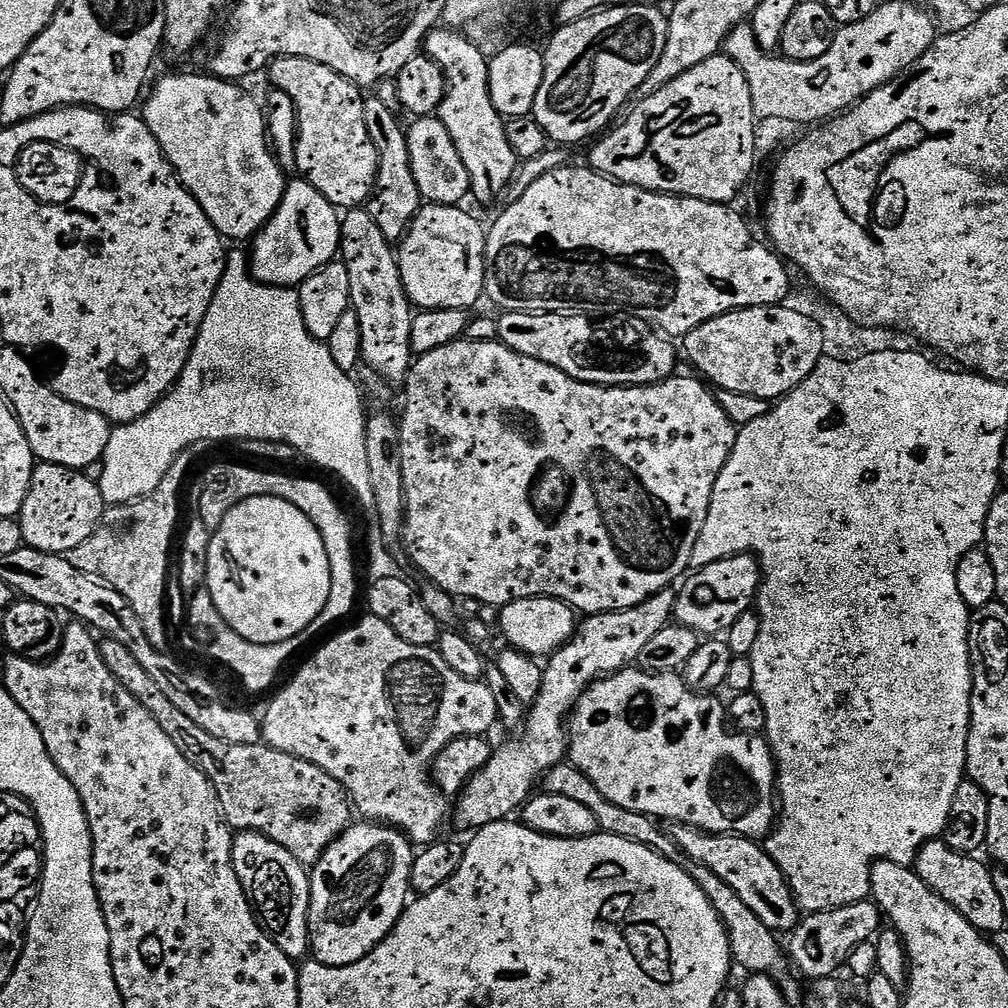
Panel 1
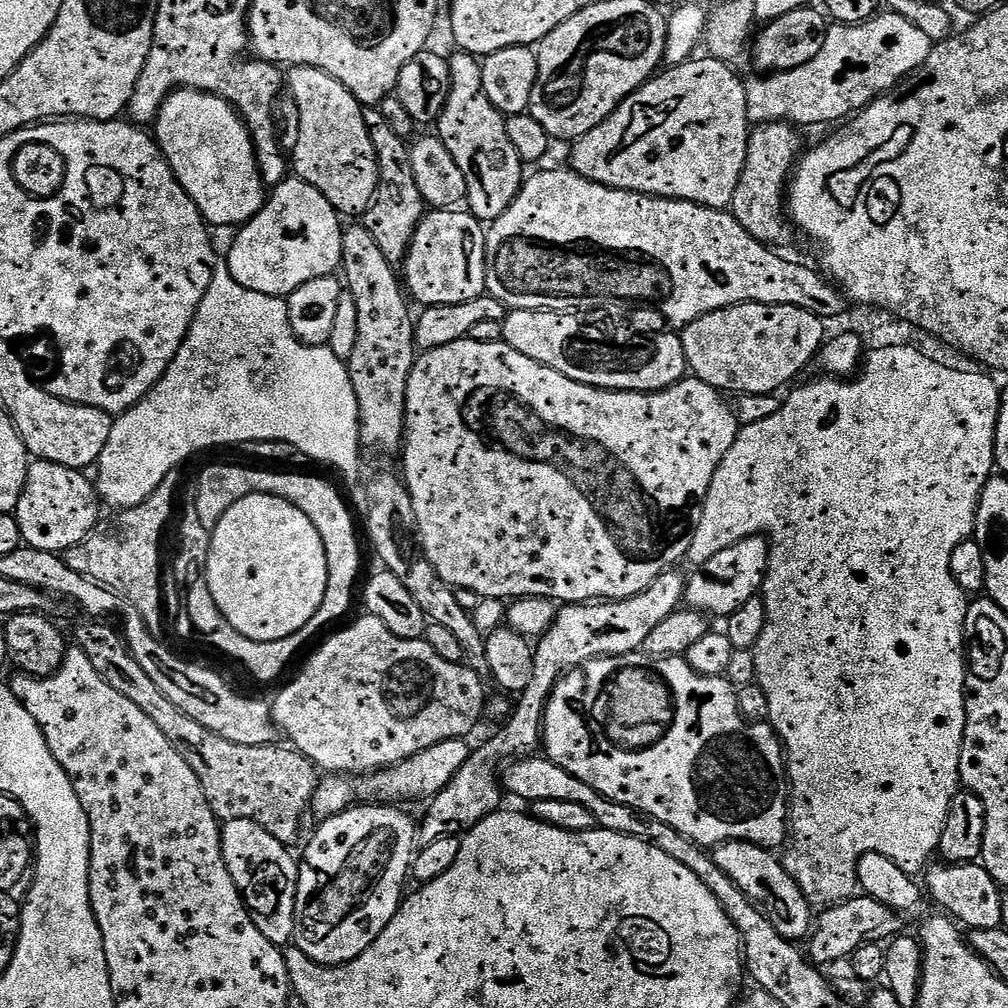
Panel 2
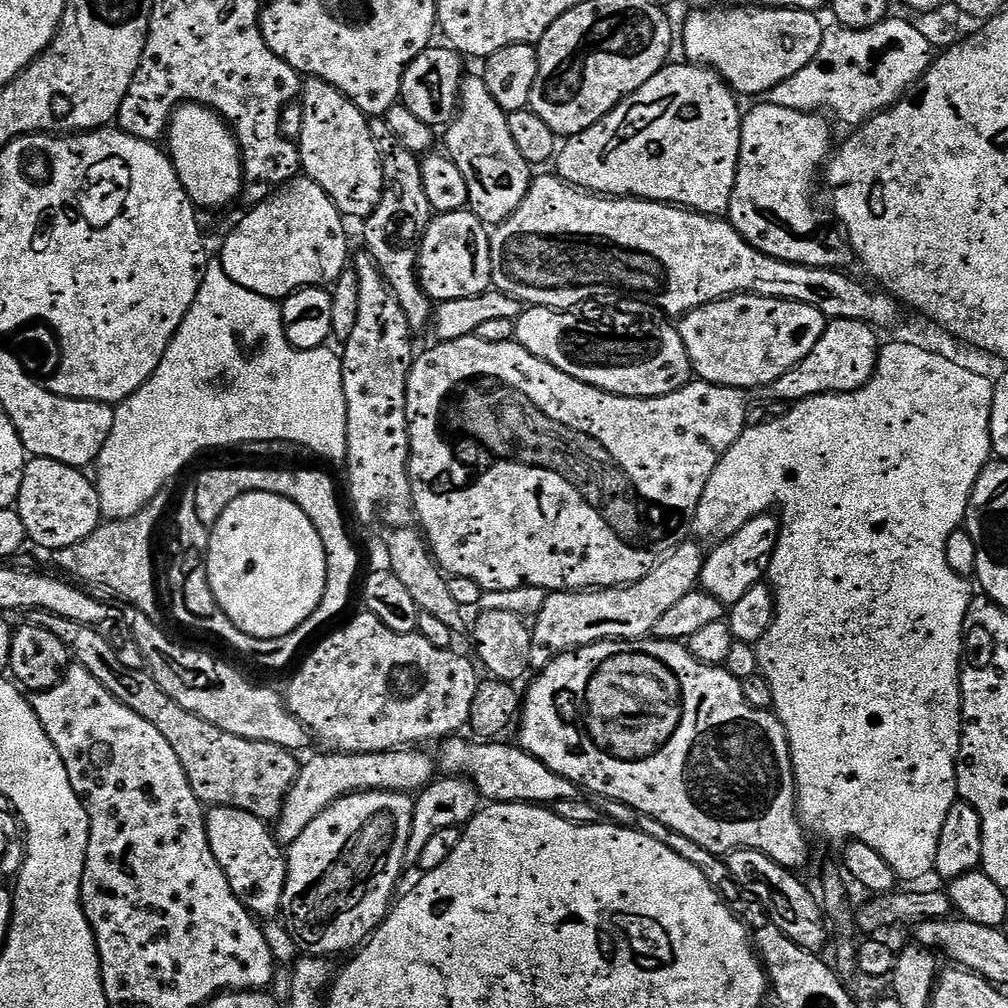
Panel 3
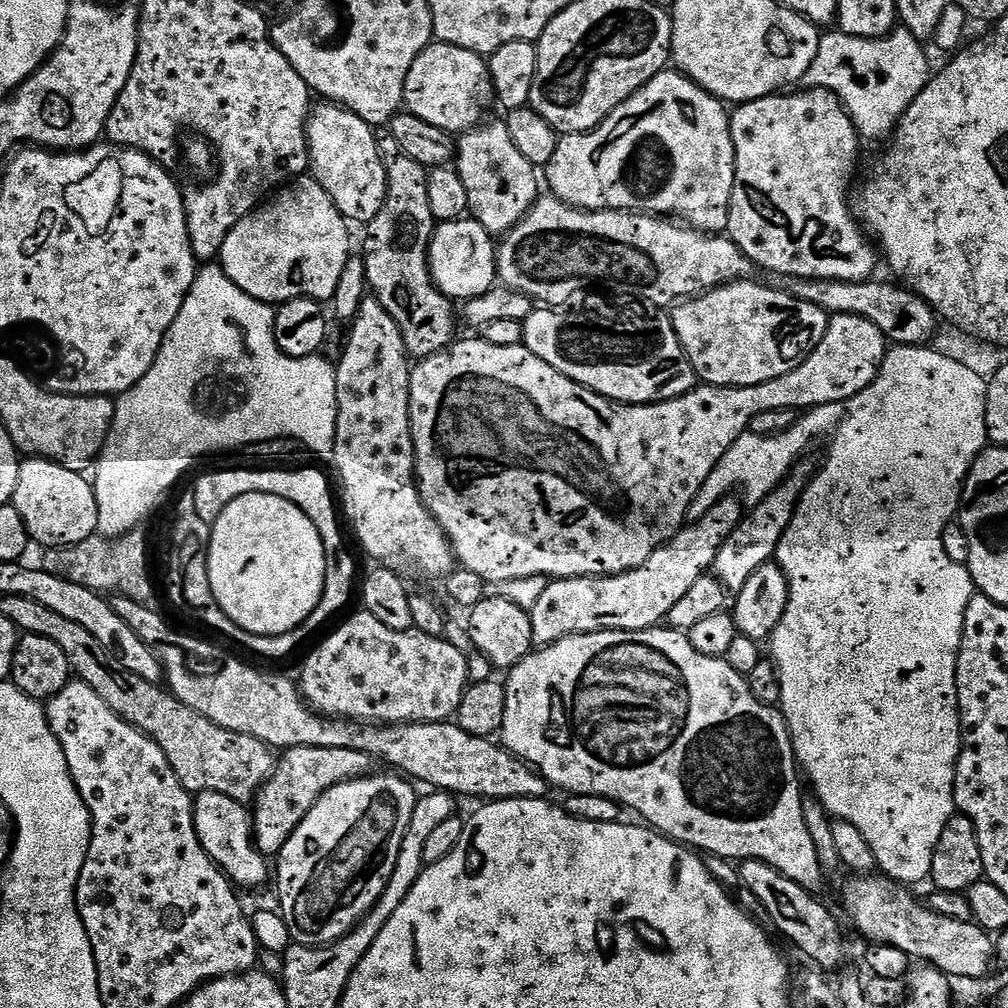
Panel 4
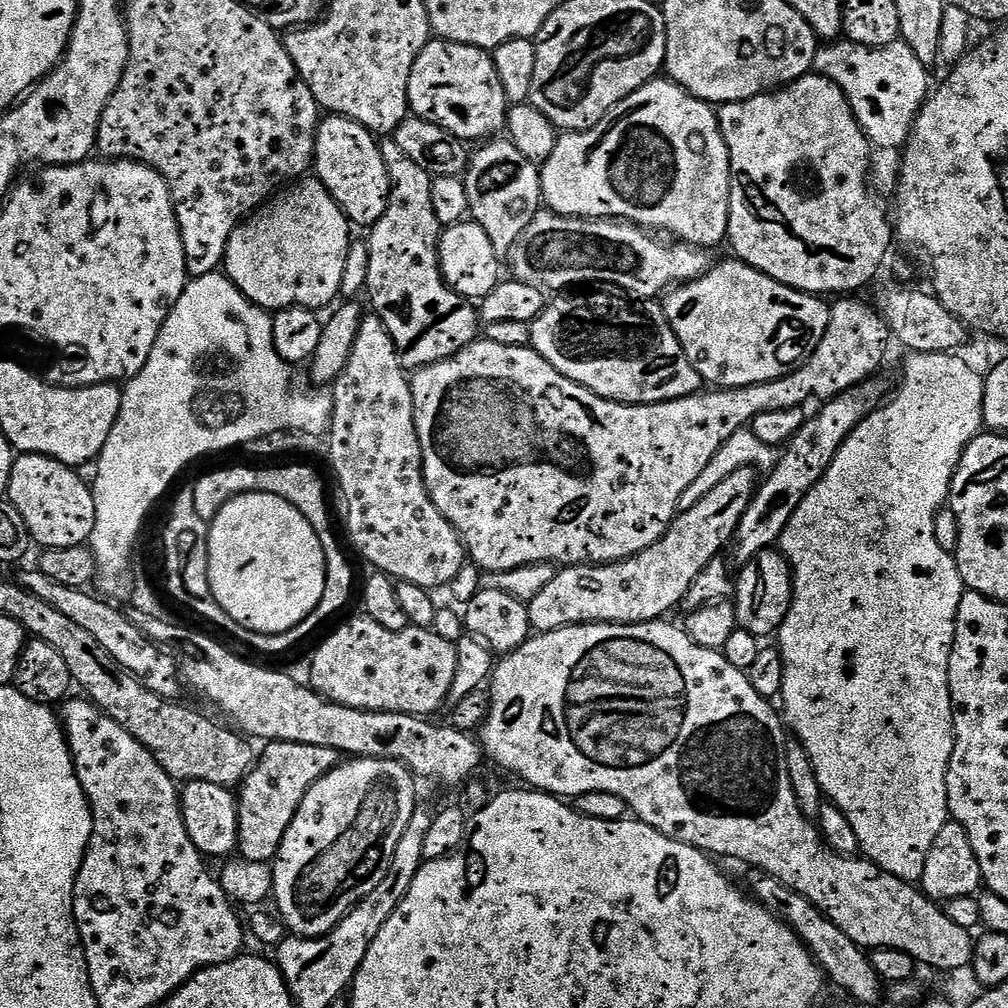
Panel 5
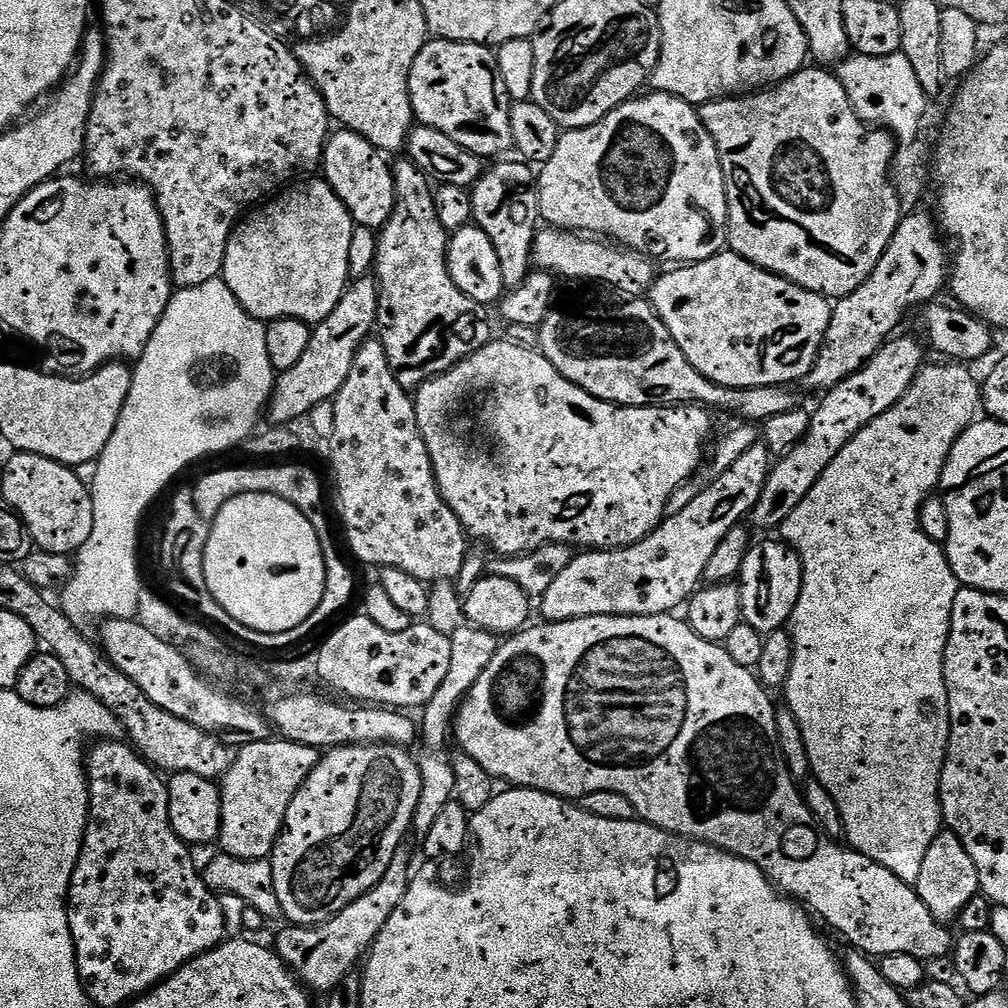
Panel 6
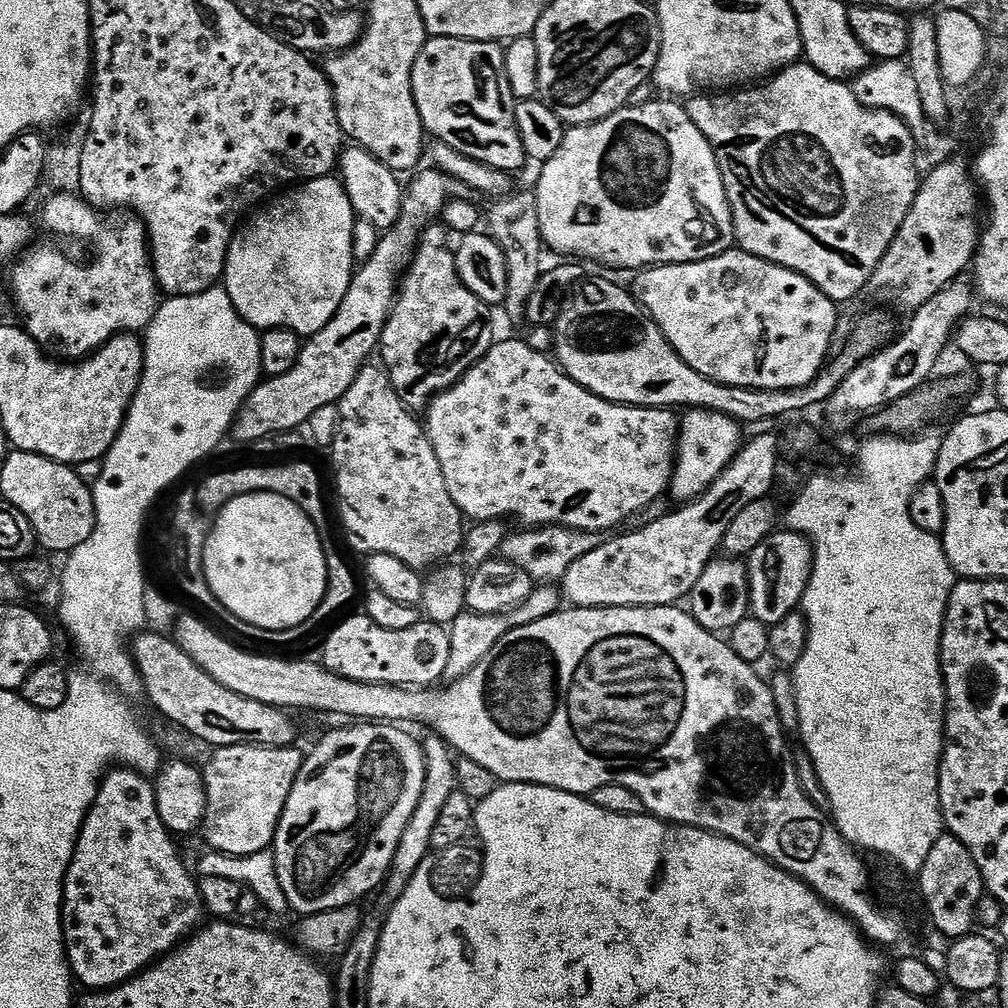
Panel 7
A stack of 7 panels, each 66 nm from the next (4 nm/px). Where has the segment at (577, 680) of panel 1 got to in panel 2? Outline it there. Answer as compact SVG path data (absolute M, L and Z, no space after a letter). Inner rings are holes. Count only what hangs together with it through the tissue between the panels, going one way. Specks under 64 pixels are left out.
M680 570L663 572L642 594L634 594L634 598L625 600L605 600L603 602L589 602L586 604L566 604L557 611L556 617L544 632L544 635L535 641L534 651L534 678L530 678L530 686L526 686L524 692L519 693L516 709L512 712L508 724L504 724L480 749L473 751L467 762L450 778L450 782L437 796L427 801L428 813L418 824L418 840L421 845L430 842L438 842L438 838L447 836L460 836L468 832L478 822L485 820L492 812L501 807L500 796L502 797L502 784L496 780L496 771L500 764L507 765L517 758L527 757L535 753L542 744L542 729L544 727L544 705L548 703L548 695L552 687L560 681L564 673L593 660L599 656L621 656L627 652L635 652L643 649L646 638L658 626L658 622L666 622L670 614L674 614L685 603L686 600L686 576Z

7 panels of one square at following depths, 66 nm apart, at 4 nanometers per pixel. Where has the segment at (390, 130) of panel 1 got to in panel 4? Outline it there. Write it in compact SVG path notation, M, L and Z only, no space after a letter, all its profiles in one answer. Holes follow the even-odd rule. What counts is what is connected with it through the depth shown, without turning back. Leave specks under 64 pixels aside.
M389 130L376 132L376 145L379 146L380 155L384 158L388 189L382 210L378 210L376 217L369 220L363 229L365 232L362 255L366 266L368 287L371 295L382 302L382 306L386 306L386 312L398 322L398 328L402 330L404 345L409 357L433 356L457 339L456 320L458 324L458 312L457 309L456 312L452 309L455 308L453 301L436 289L436 283L432 281L430 266L428 265L428 247L432 245L432 236L438 227L438 221L431 213L430 195L427 189L429 169L404 153L402 147L398 146L394 134Z

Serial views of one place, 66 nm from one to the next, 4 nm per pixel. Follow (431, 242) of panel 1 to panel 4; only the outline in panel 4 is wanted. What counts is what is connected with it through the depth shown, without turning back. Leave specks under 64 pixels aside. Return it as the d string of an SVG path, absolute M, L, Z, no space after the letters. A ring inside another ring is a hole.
M471 218L441 223L428 247L428 265L436 289L453 302L467 302L486 294L497 283L496 248L488 231Z

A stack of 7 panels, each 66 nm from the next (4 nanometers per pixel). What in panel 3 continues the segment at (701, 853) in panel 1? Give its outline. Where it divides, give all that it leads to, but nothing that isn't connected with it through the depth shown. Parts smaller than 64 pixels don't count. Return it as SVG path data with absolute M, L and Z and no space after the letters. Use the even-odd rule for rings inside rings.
M737 848L735 852L727 853L728 869L741 888L753 901L758 902L759 907L768 913L768 917L798 946L802 946L808 952L819 953L820 947L830 940L830 932L826 927L826 917L821 907L821 901L817 893L807 888L799 880L795 871L783 868L778 862L766 858L758 850L749 848Z

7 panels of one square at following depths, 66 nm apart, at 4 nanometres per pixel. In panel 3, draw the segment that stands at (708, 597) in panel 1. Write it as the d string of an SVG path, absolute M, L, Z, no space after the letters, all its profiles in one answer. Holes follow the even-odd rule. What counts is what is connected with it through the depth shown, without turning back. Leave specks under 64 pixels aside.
M775 515L755 516L726 540L719 541L713 552L704 557L699 587L714 594L726 606L731 606L746 594L755 584L761 583L768 575L768 568L774 558L774 550L780 537L780 521Z

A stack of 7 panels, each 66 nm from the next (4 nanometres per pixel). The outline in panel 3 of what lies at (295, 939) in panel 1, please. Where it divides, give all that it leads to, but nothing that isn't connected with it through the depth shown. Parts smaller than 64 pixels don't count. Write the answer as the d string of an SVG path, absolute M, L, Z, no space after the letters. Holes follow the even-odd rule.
M237 808L207 809L204 821L210 838L210 850L218 858L218 866L226 874L234 894L244 907L257 918L272 918L281 911L284 903L284 887L288 877L286 852L277 844L273 829L254 814Z

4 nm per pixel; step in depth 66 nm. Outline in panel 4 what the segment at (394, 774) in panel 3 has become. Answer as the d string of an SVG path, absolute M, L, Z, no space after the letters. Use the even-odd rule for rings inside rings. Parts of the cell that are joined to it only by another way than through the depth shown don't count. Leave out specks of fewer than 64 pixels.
M298 746L287 749L277 759L272 777L257 792L254 801L252 830L256 834L256 845L269 858L279 857L282 846L290 842L290 834L310 814L314 802L336 784L356 780L373 771L374 761L362 750L334 750L322 746Z

